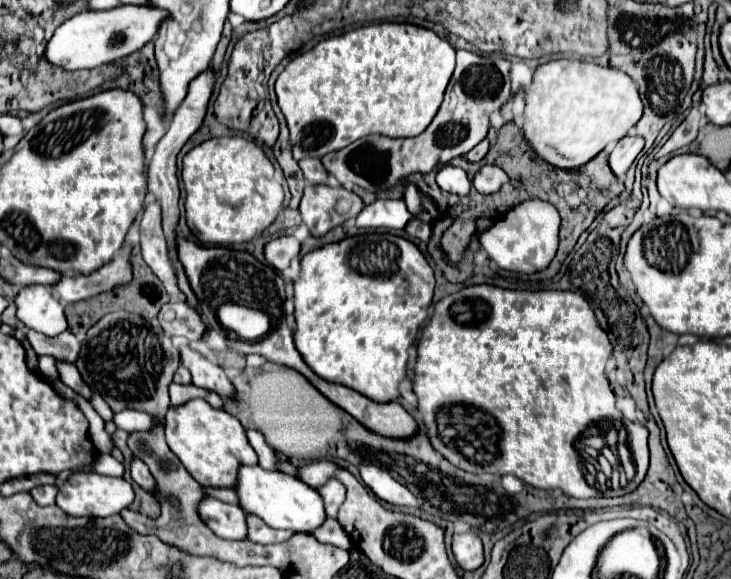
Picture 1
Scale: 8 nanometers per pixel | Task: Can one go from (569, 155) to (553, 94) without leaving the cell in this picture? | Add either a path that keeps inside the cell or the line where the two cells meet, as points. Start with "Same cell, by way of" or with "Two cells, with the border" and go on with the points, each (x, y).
Same cell, by way of (565, 125)

